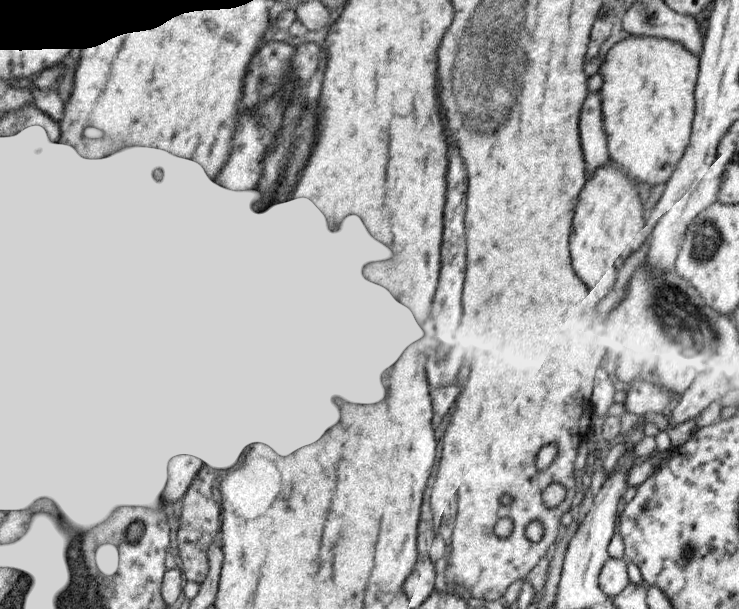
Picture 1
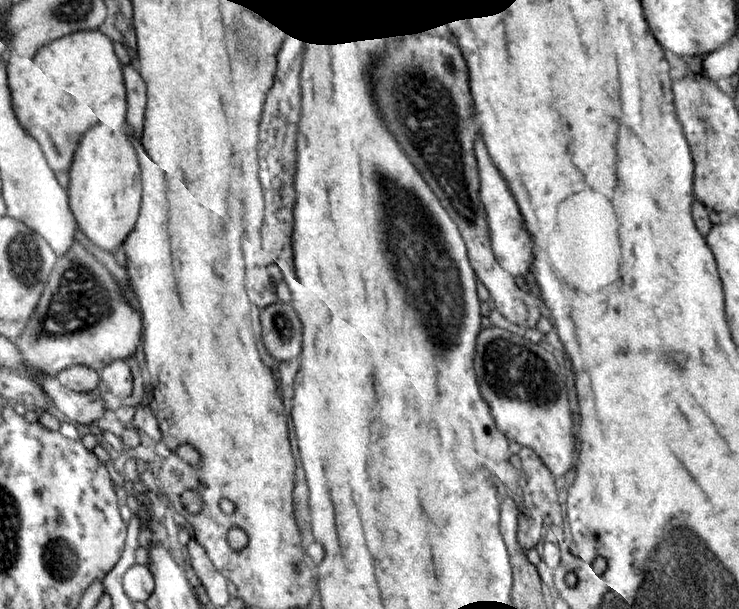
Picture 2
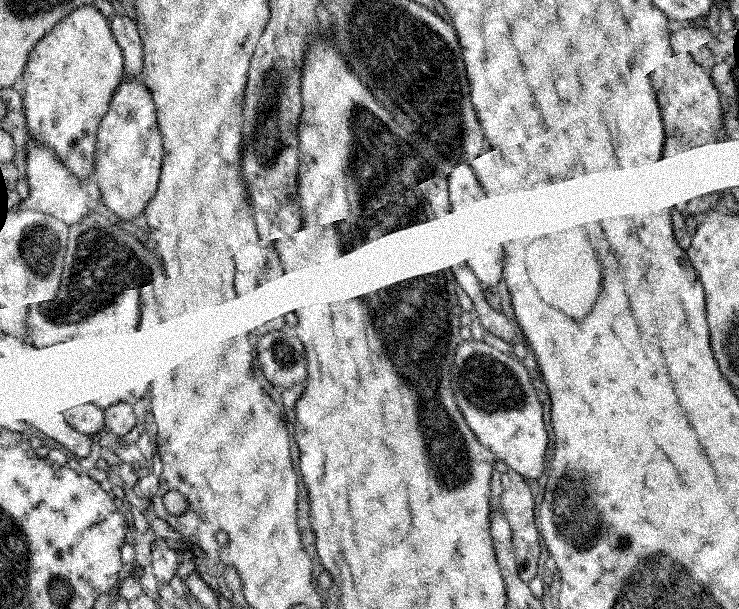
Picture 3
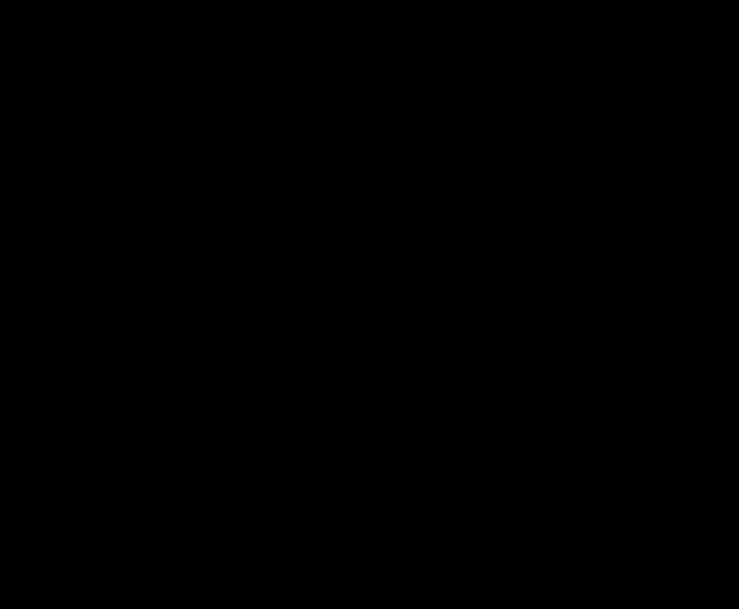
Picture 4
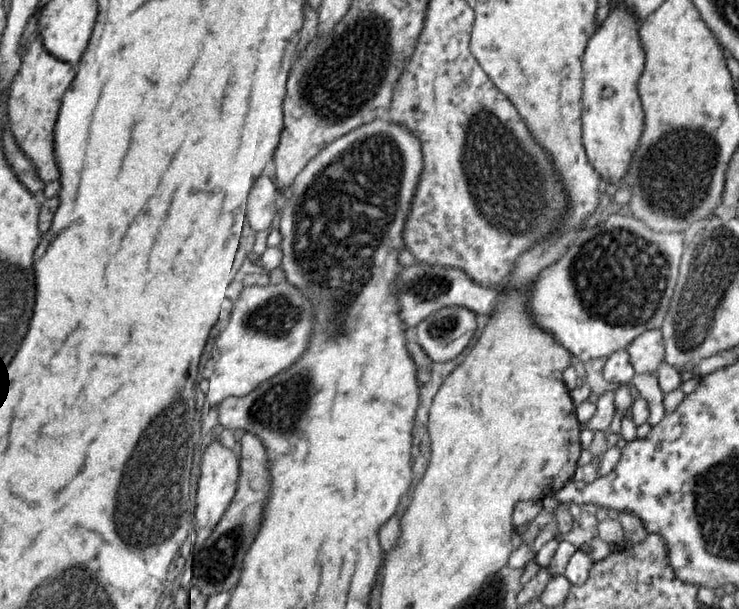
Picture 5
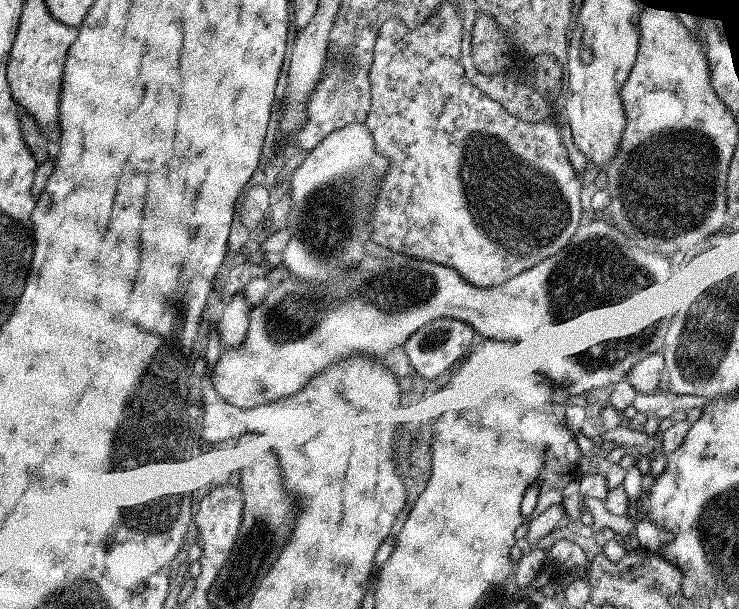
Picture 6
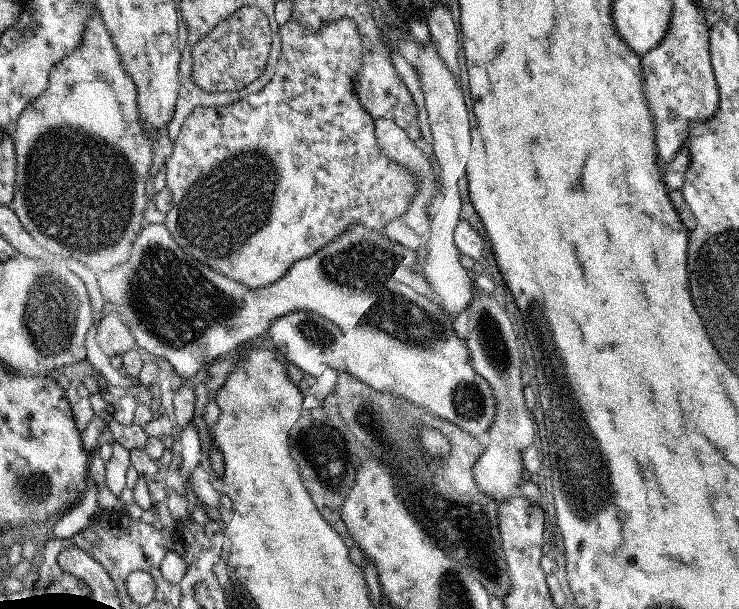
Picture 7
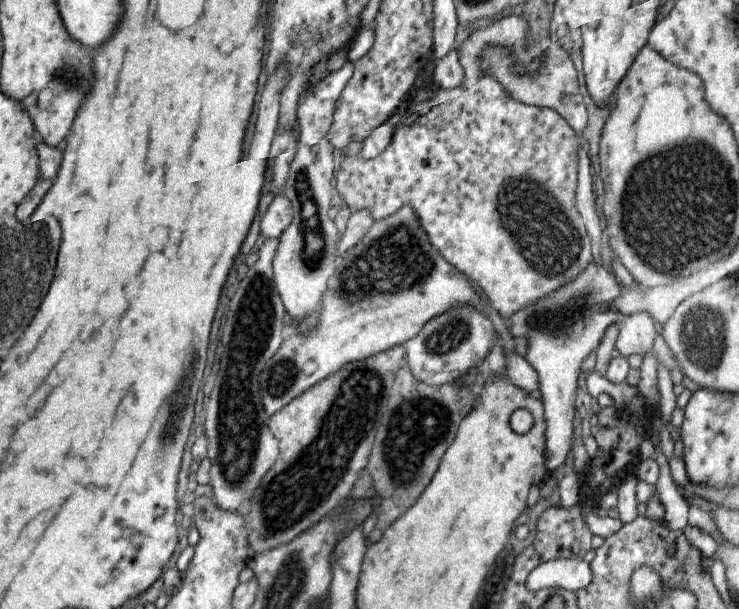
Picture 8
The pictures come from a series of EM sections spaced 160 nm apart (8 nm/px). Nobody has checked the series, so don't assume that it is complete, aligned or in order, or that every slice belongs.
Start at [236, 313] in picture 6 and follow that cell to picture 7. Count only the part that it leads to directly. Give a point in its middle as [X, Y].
[493, 349]

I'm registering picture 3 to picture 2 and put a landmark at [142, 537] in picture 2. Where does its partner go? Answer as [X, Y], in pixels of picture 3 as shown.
[143, 568]

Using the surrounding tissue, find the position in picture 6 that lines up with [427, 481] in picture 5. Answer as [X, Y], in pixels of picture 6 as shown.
[426, 503]

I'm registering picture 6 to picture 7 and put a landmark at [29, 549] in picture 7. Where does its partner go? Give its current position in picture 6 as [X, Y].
[723, 580]

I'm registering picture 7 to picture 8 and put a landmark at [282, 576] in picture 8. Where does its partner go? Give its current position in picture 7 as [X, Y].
[463, 597]

